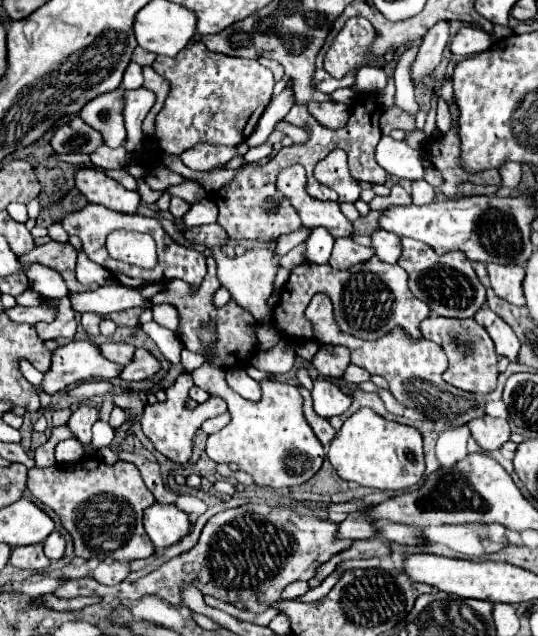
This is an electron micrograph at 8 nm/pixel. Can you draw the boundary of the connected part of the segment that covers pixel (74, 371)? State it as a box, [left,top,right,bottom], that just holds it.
[40,341,124,395]

